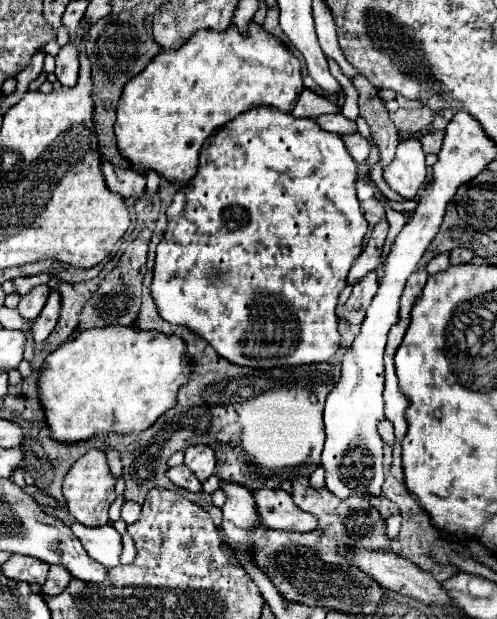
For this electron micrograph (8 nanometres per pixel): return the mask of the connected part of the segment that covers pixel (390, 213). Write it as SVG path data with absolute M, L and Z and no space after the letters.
M382 201L382 204L384 205L386 218L389 222L390 228L387 239L385 241L384 250L381 255L381 266L383 266L385 259L388 255L389 248L392 245L392 238L395 238L399 234L400 230L407 222L405 217L401 213L394 211L387 201Z

